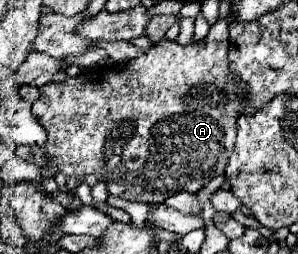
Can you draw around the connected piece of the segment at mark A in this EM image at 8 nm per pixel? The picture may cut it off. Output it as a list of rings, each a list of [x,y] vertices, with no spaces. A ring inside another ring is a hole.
[[[217,20],[201,46],[182,46],[175,40],[161,40],[159,44],[151,46],[151,50],[147,50],[147,54],[143,54],[141,58],[135,58],[135,60],[129,60],[123,64],[115,64],[109,68],[101,68],[101,70],[91,70],[91,74],[79,74],[75,78],[67,78],[61,84],[49,82],[39,88],[41,98],[37,102],[33,102],[33,114],[45,126],[47,142],[41,148],[19,146],[17,154],[27,162],[35,162],[37,166],[43,166],[45,156],[49,156],[51,158],[49,170],[41,170],[41,174],[47,178],[53,178],[59,170],[65,172],[67,178],[81,178],[81,176],[93,174],[93,176],[97,176],[97,180],[107,184],[109,194],[121,196],[131,202],[163,202],[165,198],[169,198],[177,192],[193,192],[195,194],[211,178],[221,176],[225,172],[225,164],[229,162],[229,156],[233,154],[233,144],[235,144],[235,136],[237,136],[237,118],[241,116],[241,106],[249,102],[247,84],[239,80],[239,86],[237,86],[237,76],[233,76],[233,70],[229,68],[229,64],[231,64],[231,60],[229,60],[229,30],[227,30],[225,20]]]

